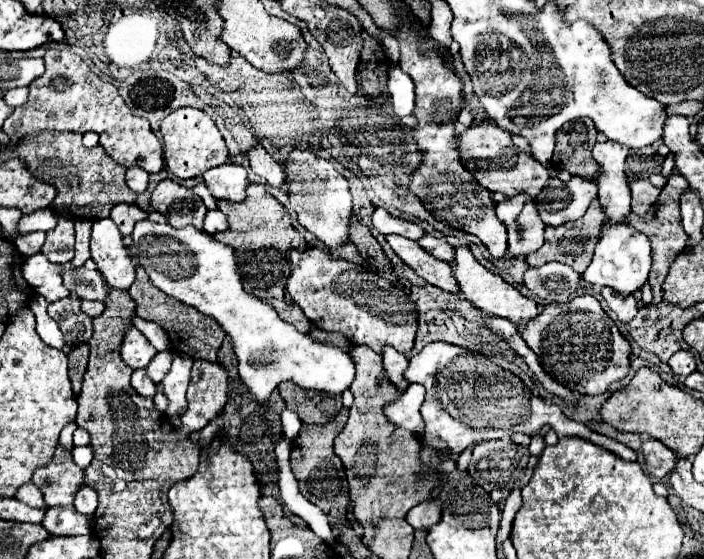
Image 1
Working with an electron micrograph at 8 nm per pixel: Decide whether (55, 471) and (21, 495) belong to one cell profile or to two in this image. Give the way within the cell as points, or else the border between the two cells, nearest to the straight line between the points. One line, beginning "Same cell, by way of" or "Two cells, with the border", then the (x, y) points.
Two cells, with the border (32, 481), (40, 489), (40, 492), (42, 492), (44, 502), (46, 503), (47, 507)

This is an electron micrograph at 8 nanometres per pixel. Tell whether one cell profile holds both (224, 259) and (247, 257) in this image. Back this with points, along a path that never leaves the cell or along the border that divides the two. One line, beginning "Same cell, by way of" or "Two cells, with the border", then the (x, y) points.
Two cells, with the border (230, 246), (235, 250), (237, 271), (241, 276), (244, 290), (272, 306), (284, 322), (291, 324)

